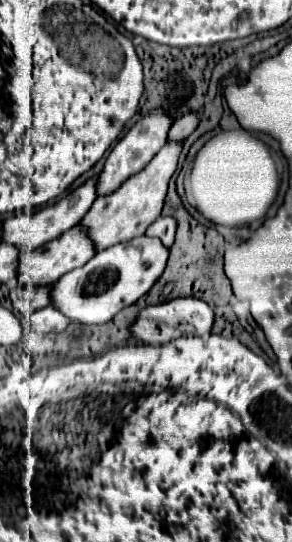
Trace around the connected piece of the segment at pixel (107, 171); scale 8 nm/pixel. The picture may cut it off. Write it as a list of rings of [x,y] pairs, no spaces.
[[[161,110],[149,112],[149,114],[145,116],[145,120],[141,118],[141,120],[121,138],[121,142],[115,144],[115,148],[113,148],[111,154],[109,154],[109,158],[105,160],[105,168],[103,168],[103,172],[101,172],[99,178],[97,178],[97,196],[107,196],[107,194],[115,192],[115,190],[121,186],[121,182],[125,182],[129,176],[141,172],[141,170],[149,164],[149,160],[165,146],[165,142],[167,142],[167,132],[169,132],[169,128],[171,128],[171,122],[173,122],[173,120],[169,120],[169,116],[167,116],[165,112],[161,112]]]

